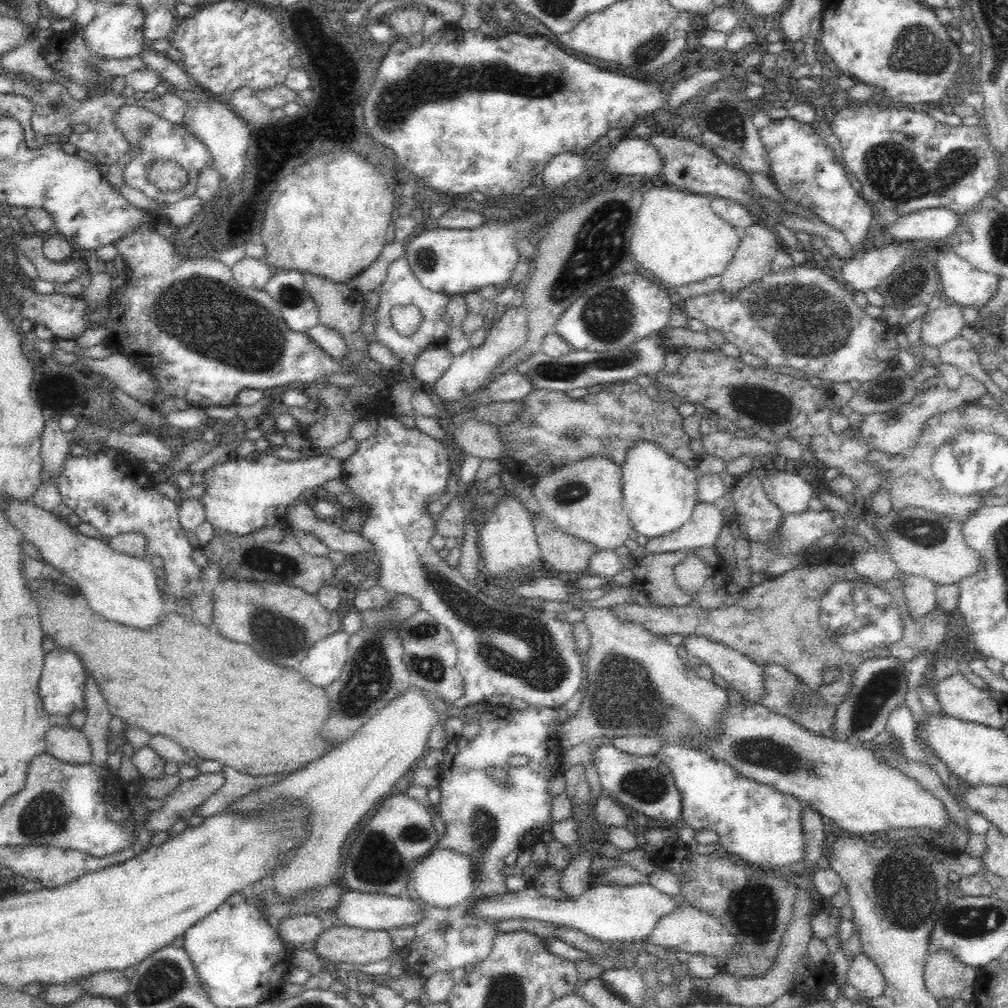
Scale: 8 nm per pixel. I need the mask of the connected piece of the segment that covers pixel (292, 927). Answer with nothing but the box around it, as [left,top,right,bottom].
[282,914,324,948]

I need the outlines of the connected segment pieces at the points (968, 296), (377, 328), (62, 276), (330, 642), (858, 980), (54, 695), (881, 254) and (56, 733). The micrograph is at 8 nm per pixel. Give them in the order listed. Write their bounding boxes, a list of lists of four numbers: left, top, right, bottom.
[[936,248,998,308],[368,258,452,372],[20,234,88,290],[298,628,350,688],[848,952,884,1000],[40,648,86,716],[840,242,914,292],[46,726,92,764]]

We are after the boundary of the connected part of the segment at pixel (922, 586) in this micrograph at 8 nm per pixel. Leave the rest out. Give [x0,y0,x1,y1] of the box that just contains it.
[900,574,938,620]

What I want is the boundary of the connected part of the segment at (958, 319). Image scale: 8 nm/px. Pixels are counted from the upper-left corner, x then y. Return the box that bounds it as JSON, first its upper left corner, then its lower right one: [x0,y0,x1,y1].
[920,304,964,348]

